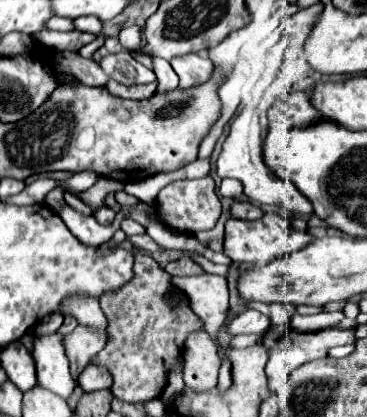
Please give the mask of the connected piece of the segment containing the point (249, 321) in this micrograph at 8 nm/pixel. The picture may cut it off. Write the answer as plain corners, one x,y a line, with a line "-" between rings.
246,309
244,313
236,315
228,325
226,325
226,333
236,337
236,335
248,335
248,333
264,333
270,327
270,319
266,315
262,315
260,311
254,309

